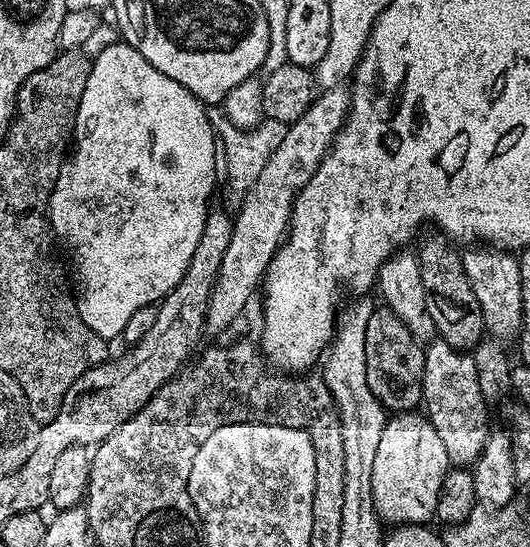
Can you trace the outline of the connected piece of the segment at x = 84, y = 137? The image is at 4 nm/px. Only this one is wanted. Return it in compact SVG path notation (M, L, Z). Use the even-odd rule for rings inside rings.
M124 42L116 43L117 44L107 45L98 56L94 55L92 57L93 65L91 66L91 78L87 78L87 87L83 90L83 98L79 102L79 110L77 111L75 139L72 141L71 151L68 153L65 165L63 166L61 185L55 190L55 194L53 195L53 225L55 225L55 234L60 234L63 238L66 253L71 257L72 267L73 264L77 267L77 280L75 276L75 299L77 302L77 309L83 318L83 322L87 322L87 326L91 326L91 330L95 330L95 334L99 334L107 342L113 342L116 336L120 337L122 333L124 333L127 322L131 322L131 314L135 314L135 310L156 305L158 302L164 300L166 294L177 285L179 278L183 278L183 274L191 262L191 254L195 254L195 246L199 246L199 238L203 234L205 213L208 212L211 207L209 195L213 192L213 183L217 180L217 172L219 176L219 140L213 131L213 125L209 122L209 113L206 105L193 97L183 86L179 86L179 82L175 82L175 78L167 78L167 74L155 70L155 66L151 66L151 62L147 62L147 58L143 58L143 54L139 54L137 48L132 48L130 44Z

